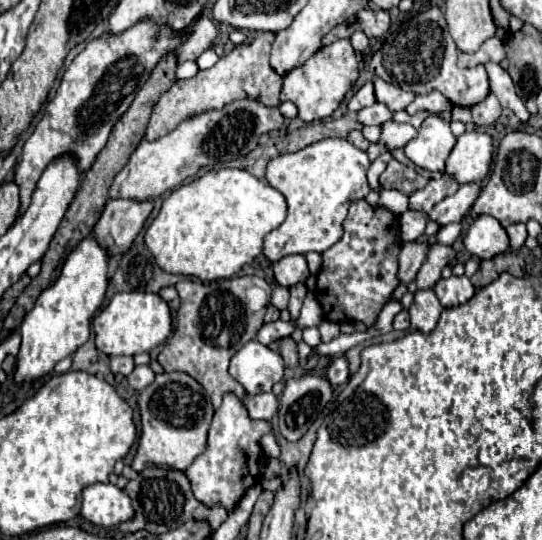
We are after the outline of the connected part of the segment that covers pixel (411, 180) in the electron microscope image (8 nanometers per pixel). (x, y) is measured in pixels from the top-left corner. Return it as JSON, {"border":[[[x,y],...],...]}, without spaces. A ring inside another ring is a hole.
{"border":[[[392,159],[388,163],[388,167],[384,169],[384,173],[380,175],[382,189],[396,189],[404,195],[410,195],[410,193],[426,187],[426,183],[428,183],[428,177],[424,177],[418,171],[398,163],[396,159]]]}

